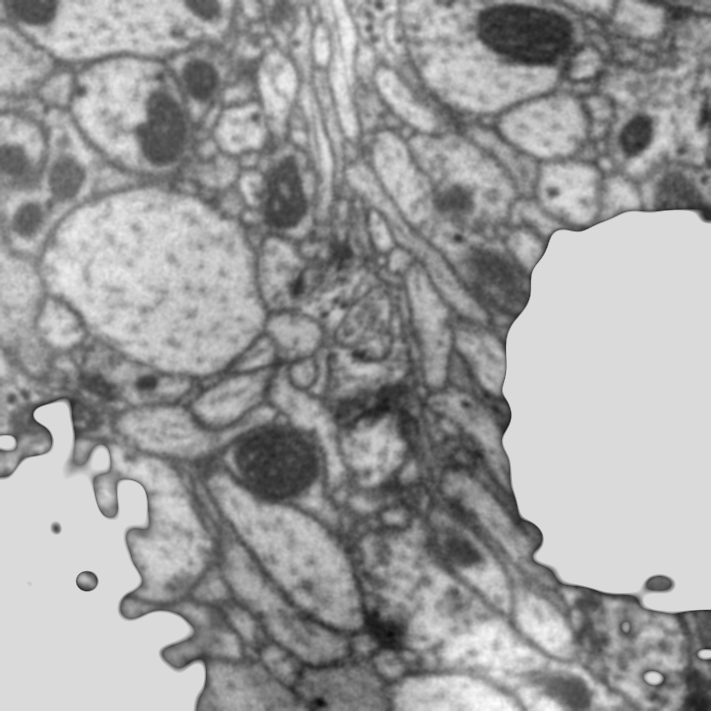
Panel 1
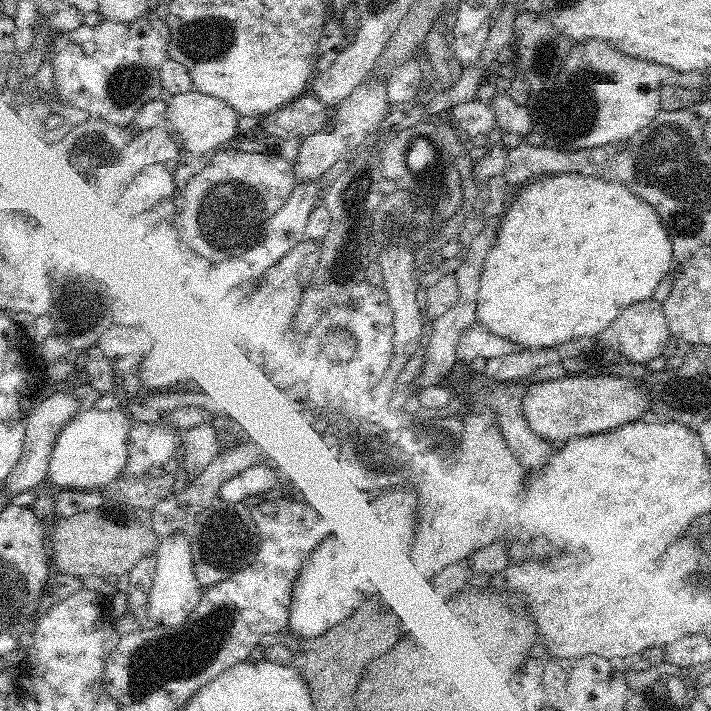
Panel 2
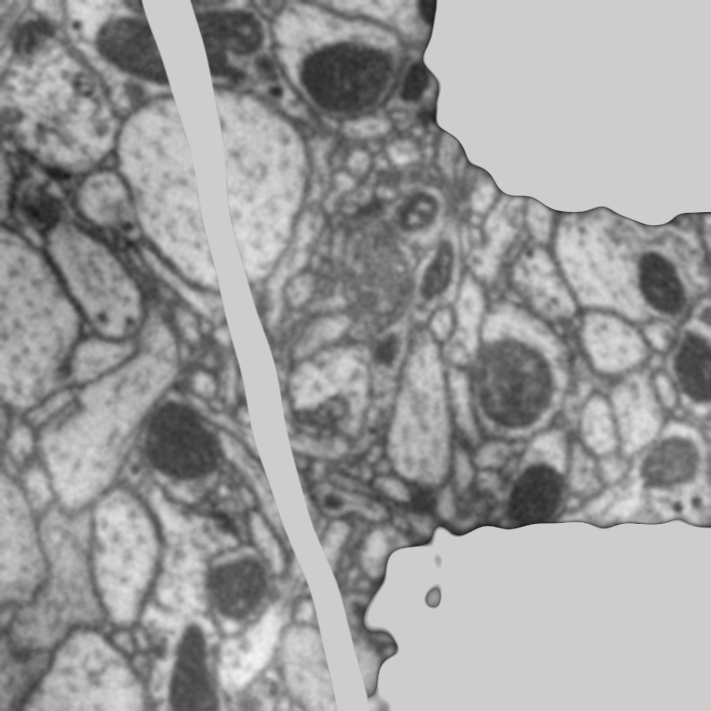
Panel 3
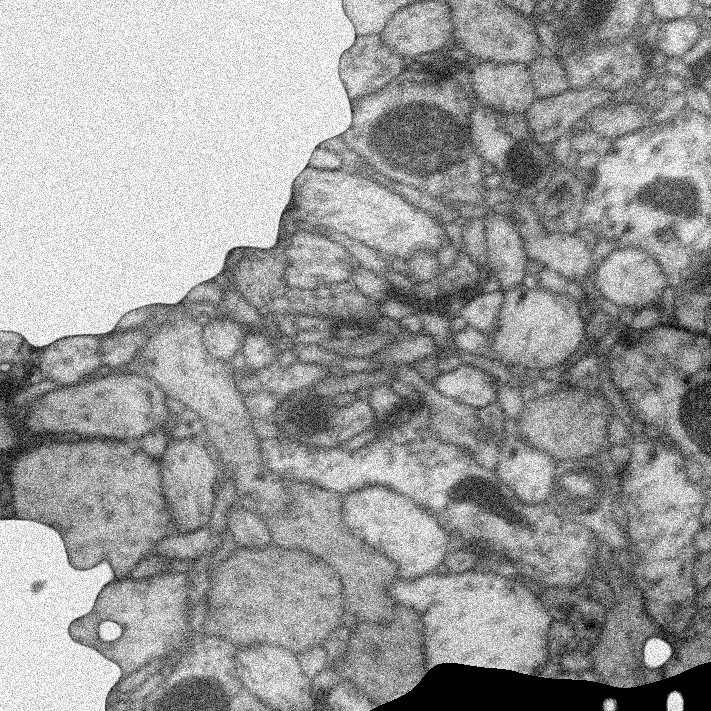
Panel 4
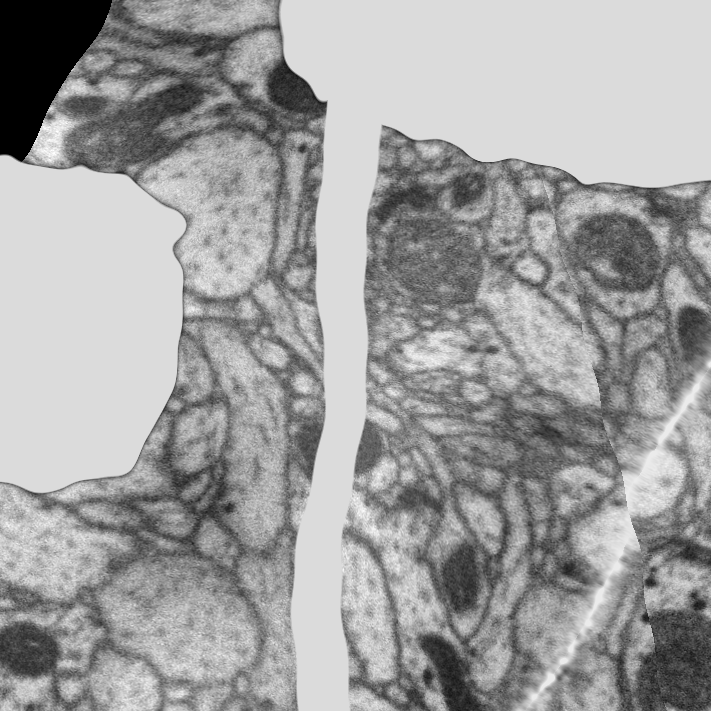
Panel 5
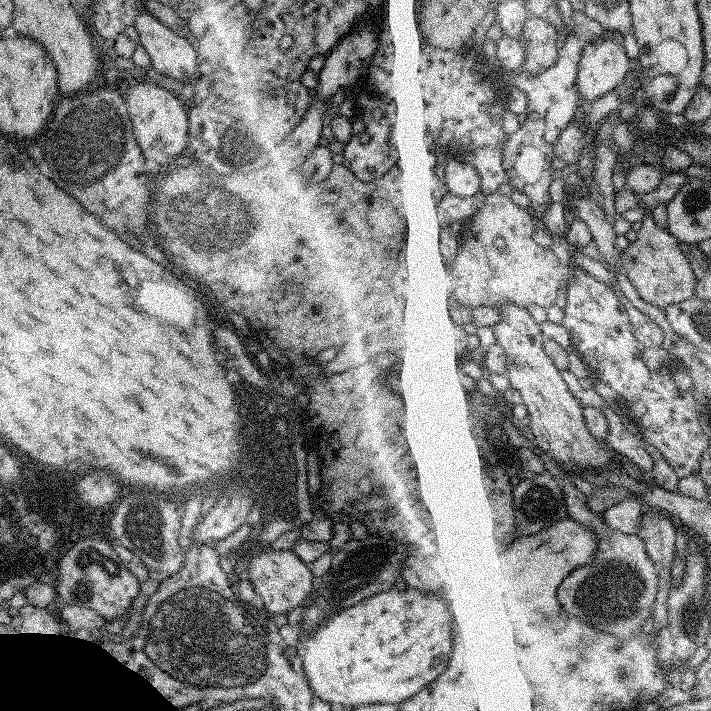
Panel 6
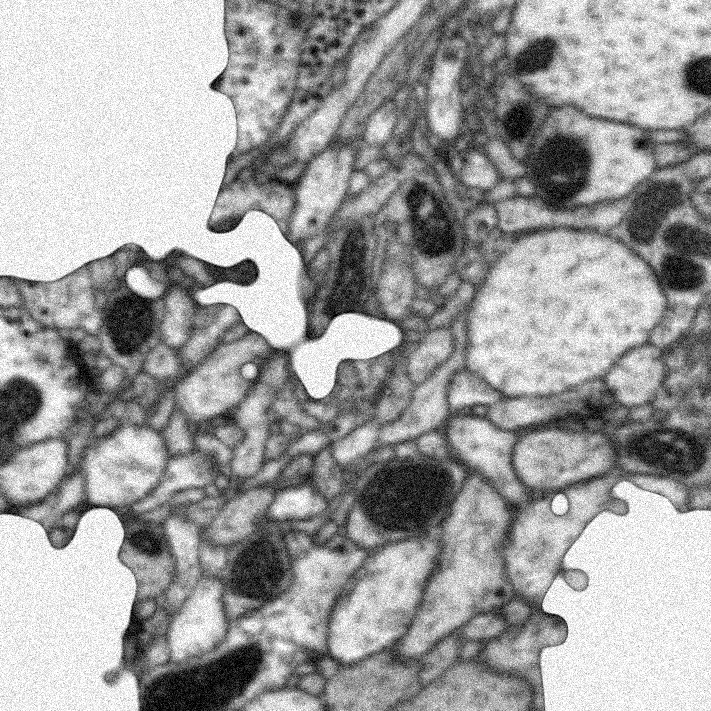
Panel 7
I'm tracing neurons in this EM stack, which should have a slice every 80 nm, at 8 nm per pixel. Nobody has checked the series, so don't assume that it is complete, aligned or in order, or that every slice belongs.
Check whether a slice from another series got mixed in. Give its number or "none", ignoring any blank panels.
6

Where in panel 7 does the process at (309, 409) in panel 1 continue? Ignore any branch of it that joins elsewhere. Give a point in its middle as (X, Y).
(429, 411)

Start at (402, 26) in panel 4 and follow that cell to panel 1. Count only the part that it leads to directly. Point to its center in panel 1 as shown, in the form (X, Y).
(549, 129)

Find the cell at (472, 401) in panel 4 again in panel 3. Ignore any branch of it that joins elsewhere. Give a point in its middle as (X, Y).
(262, 538)

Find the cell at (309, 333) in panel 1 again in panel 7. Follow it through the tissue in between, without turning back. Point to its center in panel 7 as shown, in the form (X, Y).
(437, 348)

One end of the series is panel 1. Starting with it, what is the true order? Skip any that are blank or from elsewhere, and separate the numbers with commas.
1, 7, 2, 3, 5, 4

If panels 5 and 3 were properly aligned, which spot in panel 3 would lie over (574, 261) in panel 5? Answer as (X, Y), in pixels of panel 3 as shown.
(473, 372)

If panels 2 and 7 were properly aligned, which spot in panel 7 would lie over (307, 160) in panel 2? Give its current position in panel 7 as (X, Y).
(312, 195)

